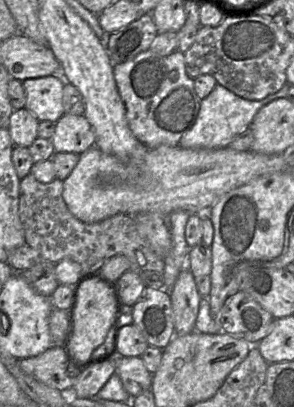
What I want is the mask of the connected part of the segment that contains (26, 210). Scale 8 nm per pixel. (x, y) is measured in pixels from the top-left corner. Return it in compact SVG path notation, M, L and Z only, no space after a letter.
M29 173L20 181L19 218L24 228L26 245L37 250L43 260L58 263L64 258L78 262L83 274L95 274L103 264L115 255L123 255L130 261L130 269L140 276L146 287L161 289L164 287L164 258L157 255L149 243L138 233L134 215L118 213L97 223L84 223L68 209L63 199L63 180L55 178L49 183L41 183Z

